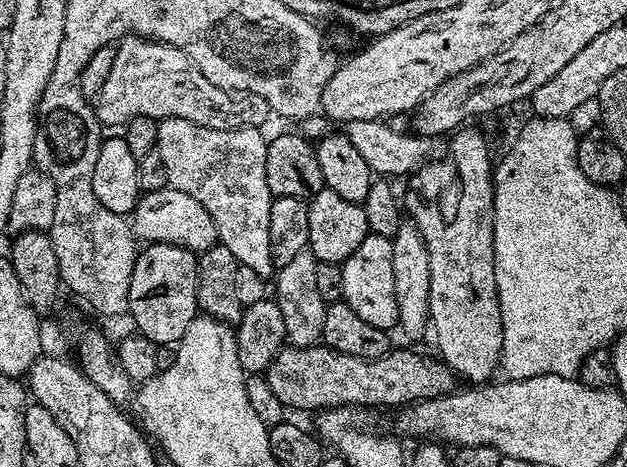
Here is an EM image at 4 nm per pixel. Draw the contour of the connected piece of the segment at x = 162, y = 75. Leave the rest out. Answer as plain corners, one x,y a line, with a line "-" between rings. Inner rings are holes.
129,36
121,38
115,50
100,95
94,98
96,116
105,127
120,128
134,116
150,116
157,120
181,118
206,128
237,130
240,126
263,127
263,122
270,118
268,104
262,96
218,88
202,76
186,52
170,44

